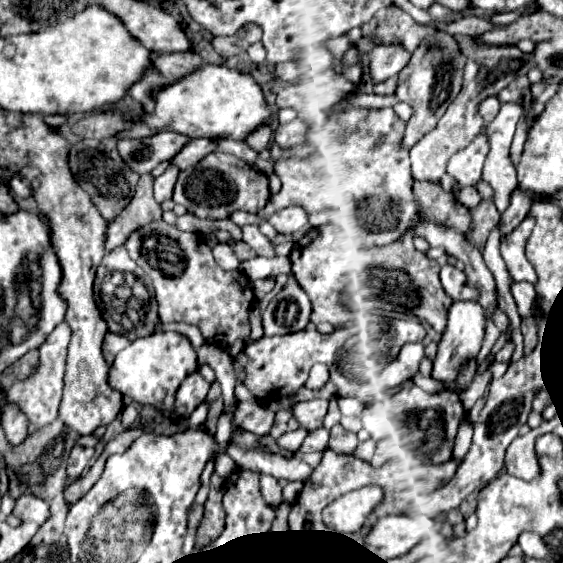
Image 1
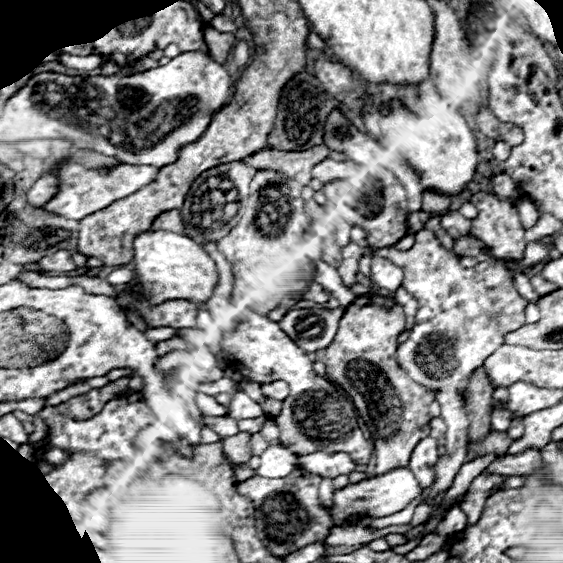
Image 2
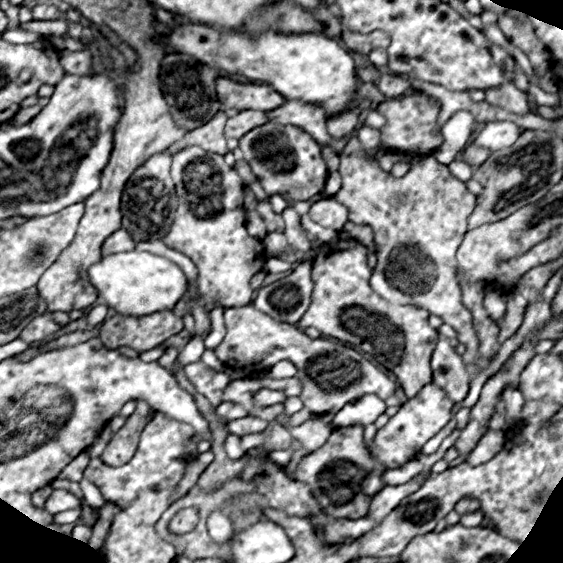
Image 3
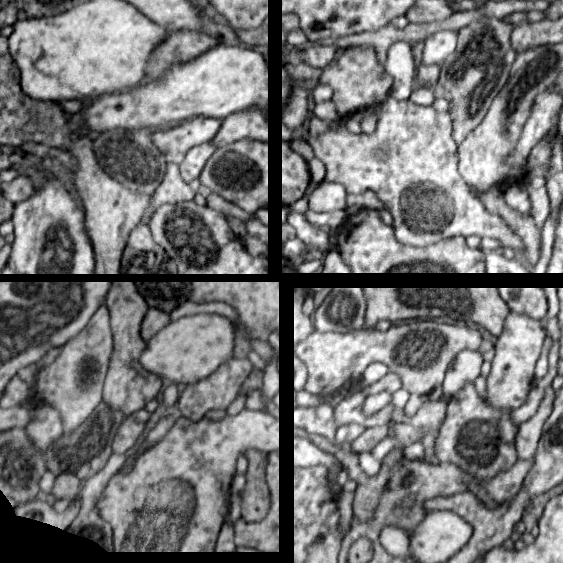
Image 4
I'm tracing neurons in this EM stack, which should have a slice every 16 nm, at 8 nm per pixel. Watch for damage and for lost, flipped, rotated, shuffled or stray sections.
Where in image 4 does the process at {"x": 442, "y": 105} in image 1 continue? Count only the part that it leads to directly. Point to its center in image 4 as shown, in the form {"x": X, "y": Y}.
{"x": 479, "y": 68}

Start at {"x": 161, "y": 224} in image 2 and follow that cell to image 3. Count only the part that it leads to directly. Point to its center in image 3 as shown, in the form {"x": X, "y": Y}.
{"x": 120, "y": 242}

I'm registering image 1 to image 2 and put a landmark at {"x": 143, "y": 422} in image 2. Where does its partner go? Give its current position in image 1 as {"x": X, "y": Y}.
{"x": 257, "y": 484}

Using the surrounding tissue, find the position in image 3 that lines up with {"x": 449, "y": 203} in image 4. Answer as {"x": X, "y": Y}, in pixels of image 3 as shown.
{"x": 433, "y": 276}

